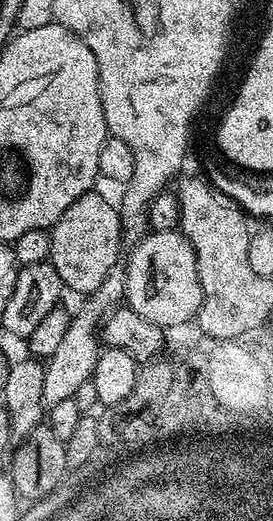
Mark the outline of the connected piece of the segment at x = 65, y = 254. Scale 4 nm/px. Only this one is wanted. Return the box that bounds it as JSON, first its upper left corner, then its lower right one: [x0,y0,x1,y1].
[50,192,121,296]

